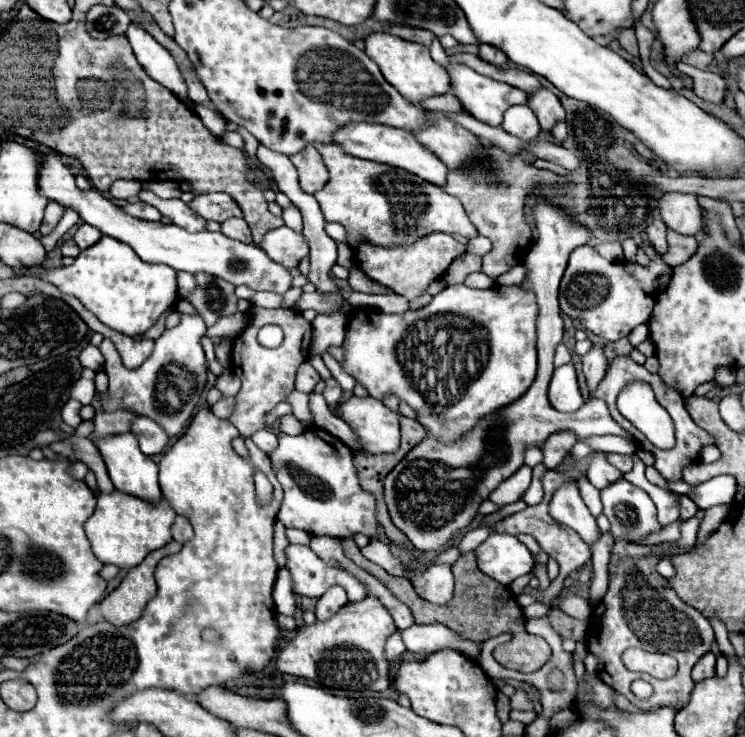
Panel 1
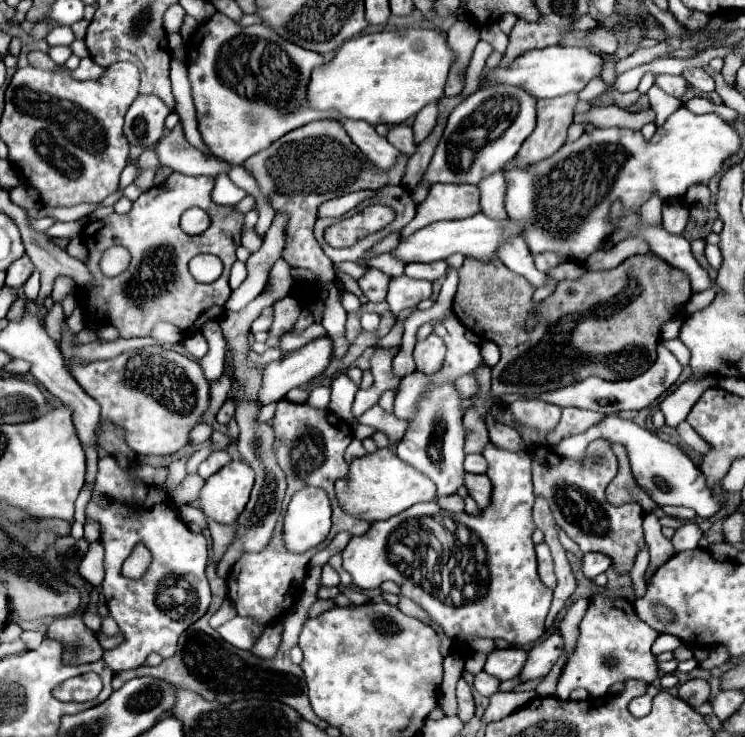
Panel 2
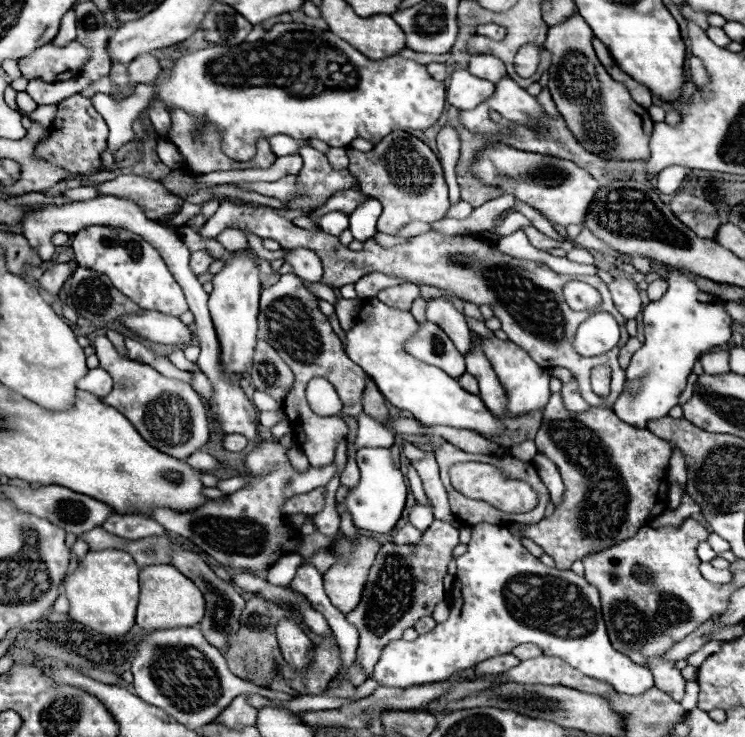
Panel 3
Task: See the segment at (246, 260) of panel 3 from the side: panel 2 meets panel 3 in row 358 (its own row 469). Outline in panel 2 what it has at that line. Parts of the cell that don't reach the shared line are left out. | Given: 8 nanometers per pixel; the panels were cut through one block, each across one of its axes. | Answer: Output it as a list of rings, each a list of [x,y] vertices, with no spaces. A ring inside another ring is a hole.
[[[232,460],[210,476],[200,492],[200,510],[218,524],[234,524],[248,504],[254,472],[242,460]]]

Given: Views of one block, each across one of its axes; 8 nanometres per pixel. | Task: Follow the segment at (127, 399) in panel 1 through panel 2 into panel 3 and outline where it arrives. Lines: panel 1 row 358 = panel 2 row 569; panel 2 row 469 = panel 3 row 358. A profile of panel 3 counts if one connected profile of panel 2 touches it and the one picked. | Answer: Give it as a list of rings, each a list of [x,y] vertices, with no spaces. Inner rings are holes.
[[[104,334],[94,338],[94,350],[100,360],[100,366],[108,370],[108,374],[112,374],[114,378],[114,388],[108,396],[102,398],[102,402],[122,412],[136,426],[136,430],[148,444],[160,448],[162,452],[174,458],[184,460],[208,442],[210,428],[208,428],[206,406],[200,394],[194,392],[190,384],[166,378],[148,364],[118,356],[118,352]]]

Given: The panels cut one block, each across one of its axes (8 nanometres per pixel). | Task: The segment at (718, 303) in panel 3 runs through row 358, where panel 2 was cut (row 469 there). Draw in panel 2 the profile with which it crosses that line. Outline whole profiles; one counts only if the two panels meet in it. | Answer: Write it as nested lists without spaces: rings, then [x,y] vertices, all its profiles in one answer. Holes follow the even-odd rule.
[[[606,416],[600,424],[594,424],[588,432],[584,432],[580,438],[572,436],[566,438],[558,444],[558,452],[564,458],[582,458],[584,456],[584,448],[594,440],[594,438],[606,438],[606,440],[614,440],[614,444],[620,446],[628,446],[628,460],[630,460],[630,468],[632,474],[638,482],[638,486],[658,504],[672,504],[672,506],[686,506],[696,510],[696,514],[700,518],[712,518],[720,508],[720,500],[712,494],[712,490],[706,486],[706,480],[702,476],[702,472],[694,466],[694,462],[674,444],[660,440],[656,434],[652,434],[648,430],[648,436],[644,436],[642,426],[634,424],[632,420],[622,420],[620,416]]]

